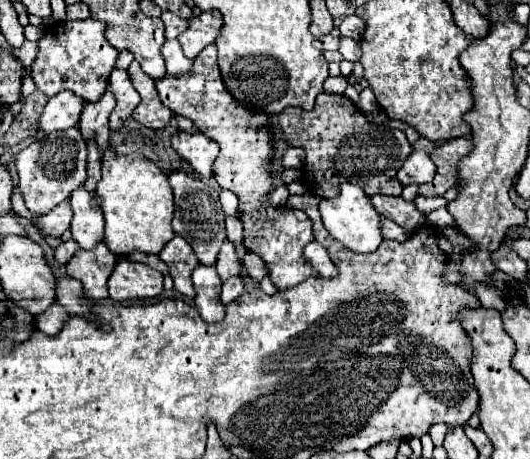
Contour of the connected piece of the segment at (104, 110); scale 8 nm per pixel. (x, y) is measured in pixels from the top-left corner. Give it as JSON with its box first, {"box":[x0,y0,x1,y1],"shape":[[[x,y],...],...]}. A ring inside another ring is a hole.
{"box":[79,88,115,152],"shape":[[[107,88],[107,92],[103,94],[101,100],[97,100],[95,104],[85,104],[83,112],[81,112],[81,122],[79,122],[79,130],[83,134],[85,140],[93,140],[97,144],[97,148],[101,152],[107,150],[109,144],[109,114],[115,108],[115,98],[111,88]]]}

